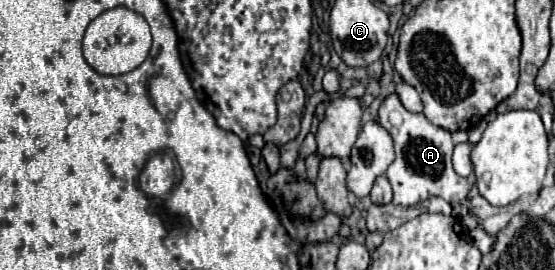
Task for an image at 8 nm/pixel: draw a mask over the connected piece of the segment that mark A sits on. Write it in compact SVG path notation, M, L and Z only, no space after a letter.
M397 94L383 100L379 108L379 124L391 134L395 142L395 162L387 168L385 176L393 186L393 204L415 206L429 200L431 196L443 198L449 204L465 200L471 192L471 182L459 176L451 166L453 142L451 134L435 124L431 124L425 114L411 114L403 108Z

